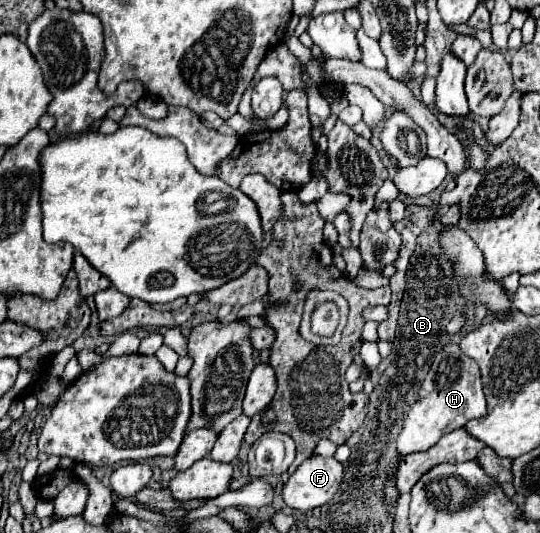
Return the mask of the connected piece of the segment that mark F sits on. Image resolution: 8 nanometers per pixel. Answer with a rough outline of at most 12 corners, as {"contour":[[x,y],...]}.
{"contour":[[334,456],[308,458],[284,484],[300,512],[324,506],[344,484]]}

